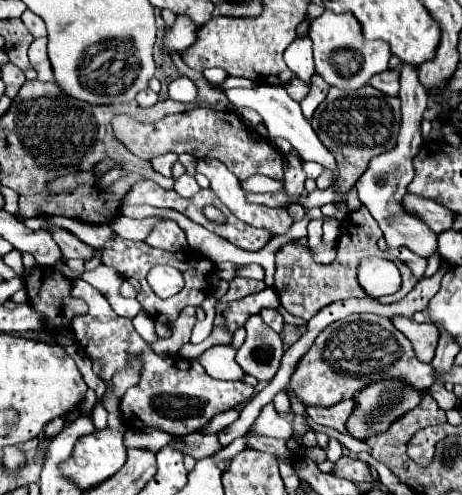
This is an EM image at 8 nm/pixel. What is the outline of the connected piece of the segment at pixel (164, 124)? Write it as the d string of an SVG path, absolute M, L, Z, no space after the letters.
M193 108L181 114L169 114L155 124L143 124L131 120L131 116L115 116L111 120L113 134L119 142L139 156L141 160L153 160L155 156L175 152L175 154L191 154L195 158L217 158L221 160L237 178L249 178L253 174L270 177L275 180L284 178L283 154L273 148L269 142L253 142L249 138L247 126L239 120L235 112L219 112L211 108Z

